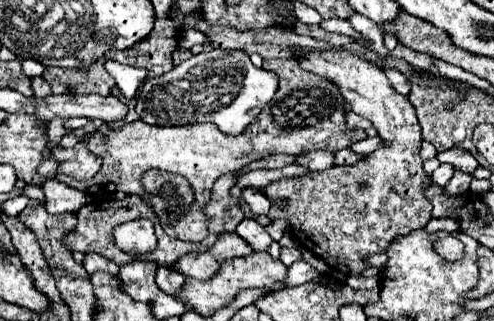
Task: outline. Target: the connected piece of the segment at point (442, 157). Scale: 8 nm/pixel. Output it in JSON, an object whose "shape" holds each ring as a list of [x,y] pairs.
{"shape":[[[447,150],[447,152],[441,152],[441,154],[437,154],[437,160],[453,164],[457,170],[475,172],[475,168],[477,168],[477,160],[469,152],[465,152],[465,150]]]}

